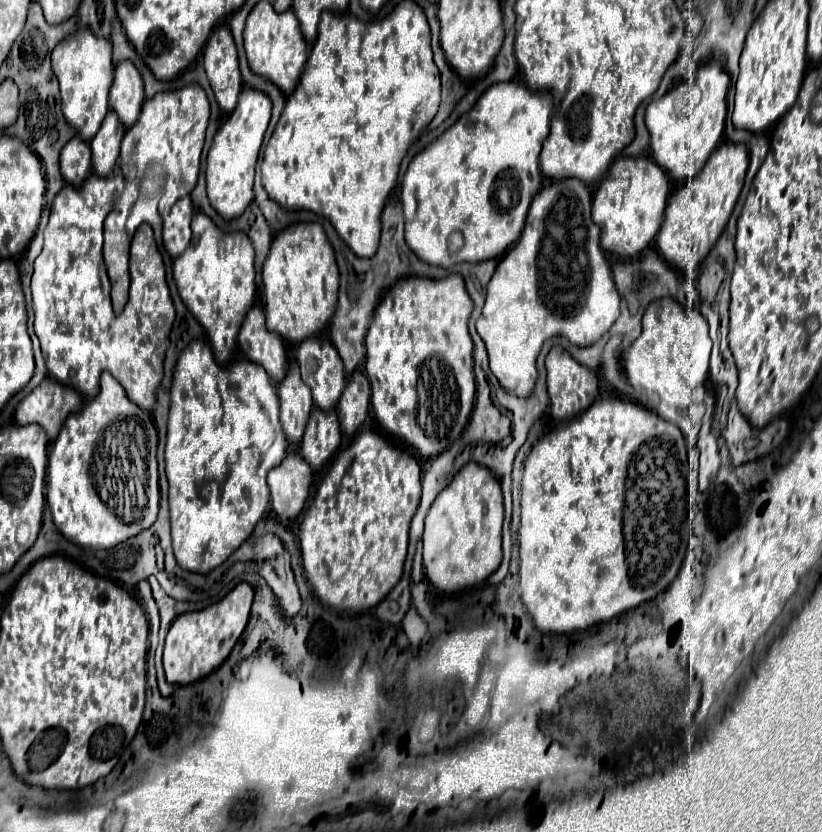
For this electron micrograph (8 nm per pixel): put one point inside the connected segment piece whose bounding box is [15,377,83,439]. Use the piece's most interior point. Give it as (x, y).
(49, 404)

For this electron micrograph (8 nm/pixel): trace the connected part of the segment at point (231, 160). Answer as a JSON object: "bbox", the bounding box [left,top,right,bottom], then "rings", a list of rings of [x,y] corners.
{"bbox":[207,85,271,219],"rings":[[[243,85],[235,111],[215,133],[213,145],[207,153],[207,195],[213,209],[217,209],[225,219],[239,217],[243,213],[243,207],[253,201],[255,163],[271,119],[271,109],[271,99],[263,95],[263,91]]]}

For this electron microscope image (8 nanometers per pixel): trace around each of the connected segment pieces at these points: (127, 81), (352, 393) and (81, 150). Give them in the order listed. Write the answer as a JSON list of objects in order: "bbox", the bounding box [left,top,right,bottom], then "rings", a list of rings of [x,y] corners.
[{"bbox":[109,61,145,129],"rings":[[[121,61],[115,67],[115,79],[109,93],[109,105],[119,115],[121,123],[129,129],[141,113],[145,101],[143,77],[131,61]]]},{"bbox":[337,369,371,435],"rings":[[[361,369],[353,371],[347,379],[347,385],[341,393],[341,399],[337,403],[337,415],[341,421],[341,427],[347,435],[353,435],[357,427],[365,421],[367,409],[369,409],[369,397],[371,387],[369,379]]]},{"bbox":[61,135,91,183],"rings":[[[75,135],[61,151],[61,171],[65,181],[83,183],[83,179],[91,171],[91,147],[87,141],[83,141],[79,135]]]}]

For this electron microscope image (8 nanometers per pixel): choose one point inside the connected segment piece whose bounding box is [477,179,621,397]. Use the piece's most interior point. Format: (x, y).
(556, 281)

